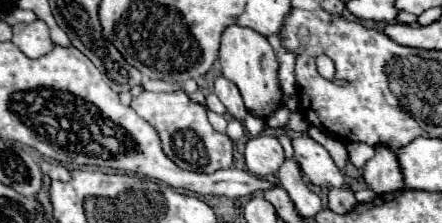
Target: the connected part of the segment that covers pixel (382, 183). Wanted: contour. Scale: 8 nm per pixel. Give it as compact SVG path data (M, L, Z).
M377 145L375 155L363 167L363 179L375 193L391 193L405 187L397 153L391 147Z

